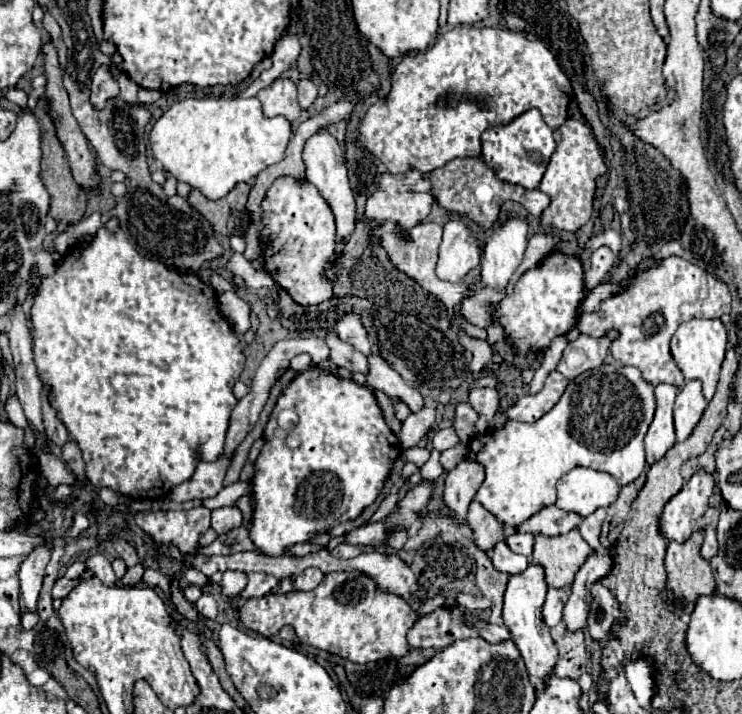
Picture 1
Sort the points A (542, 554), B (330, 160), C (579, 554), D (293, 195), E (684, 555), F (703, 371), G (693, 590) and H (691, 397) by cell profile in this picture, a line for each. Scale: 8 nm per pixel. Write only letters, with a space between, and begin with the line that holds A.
A C
B
D
E G
F
H

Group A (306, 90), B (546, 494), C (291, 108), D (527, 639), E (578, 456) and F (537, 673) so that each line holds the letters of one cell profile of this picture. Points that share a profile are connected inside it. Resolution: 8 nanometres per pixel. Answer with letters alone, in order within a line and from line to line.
A
B E
C
D F

